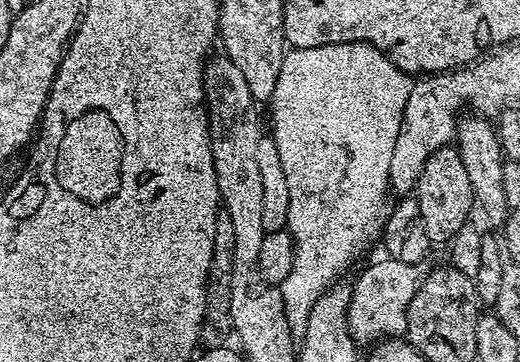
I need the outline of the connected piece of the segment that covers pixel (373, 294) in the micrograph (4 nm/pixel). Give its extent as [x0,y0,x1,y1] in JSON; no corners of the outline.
[347,257,429,344]

